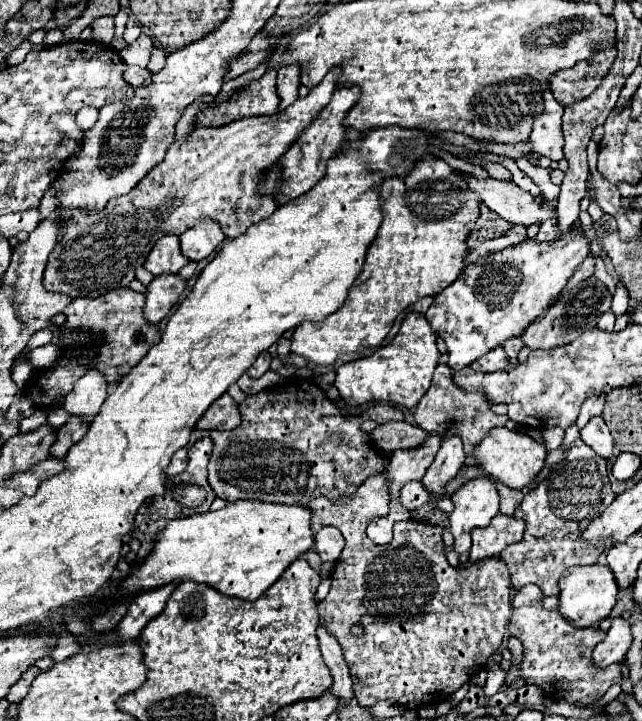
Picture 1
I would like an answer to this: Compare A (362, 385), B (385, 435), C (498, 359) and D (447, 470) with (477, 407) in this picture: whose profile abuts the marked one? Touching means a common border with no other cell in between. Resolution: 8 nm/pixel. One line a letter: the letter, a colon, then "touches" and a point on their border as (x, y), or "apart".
A: touches (429, 386)
B: touches (421, 428)
C: apart
D: touches (462, 445)

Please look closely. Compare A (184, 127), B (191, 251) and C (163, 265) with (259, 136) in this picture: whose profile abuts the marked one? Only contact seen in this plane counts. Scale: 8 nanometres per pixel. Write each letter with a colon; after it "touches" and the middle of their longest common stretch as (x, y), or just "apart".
A: touches (185, 137)
B: touches (205, 220)
C: touches (156, 242)

